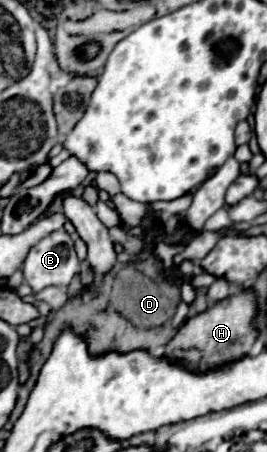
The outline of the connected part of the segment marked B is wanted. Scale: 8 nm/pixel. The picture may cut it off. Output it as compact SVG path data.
M54 231L48 237L40 239L30 249L22 271L24 271L24 283L28 283L34 291L42 291L44 287L50 287L50 285L66 287L66 285L70 285L70 281L76 275L80 277L82 285L90 285L94 281L94 271L90 269L90 265L82 267L82 261L78 259L78 255L74 251L74 241L70 239L70 235L66 231Z

